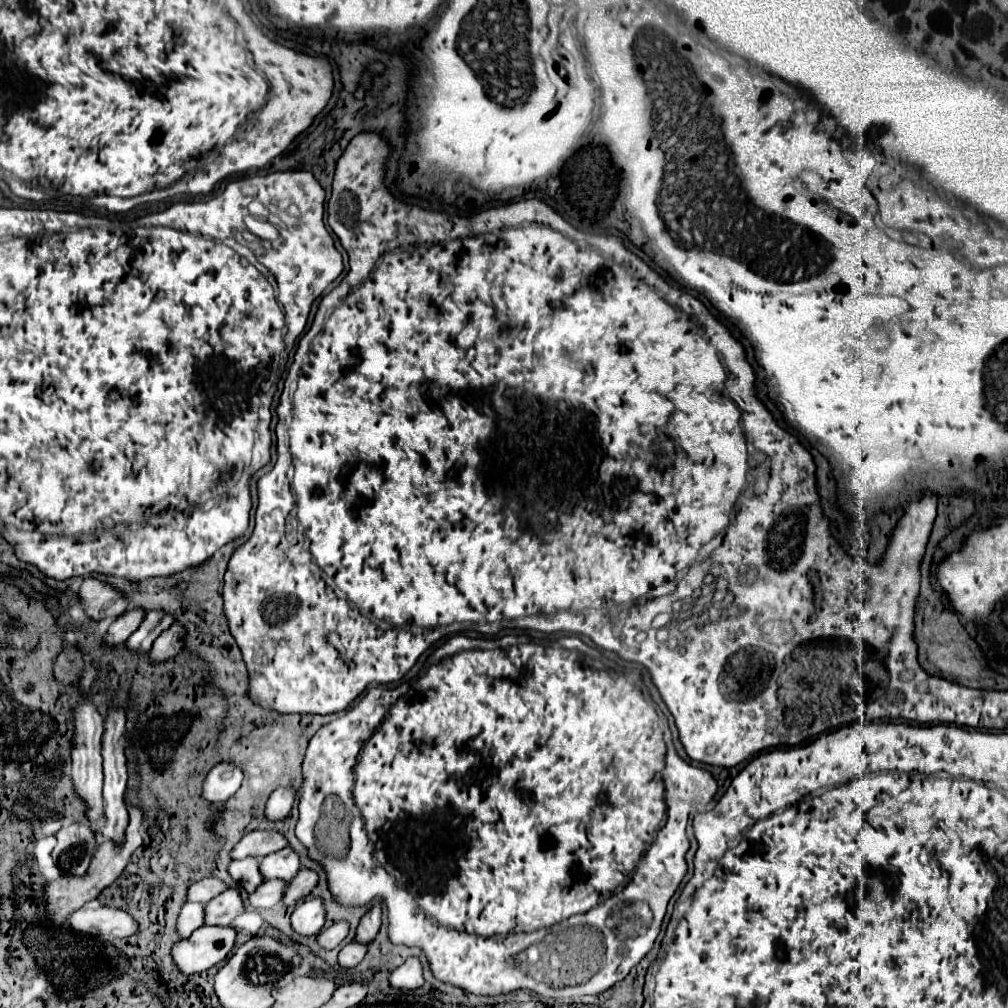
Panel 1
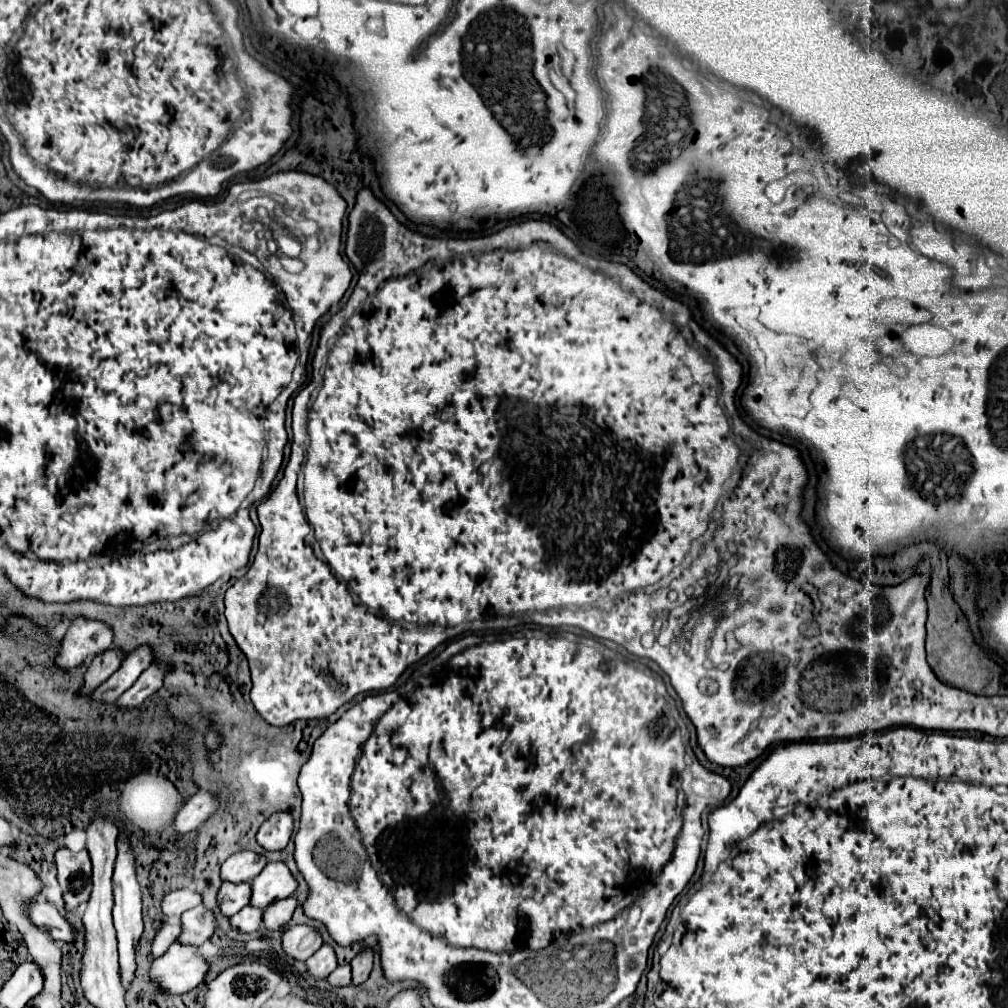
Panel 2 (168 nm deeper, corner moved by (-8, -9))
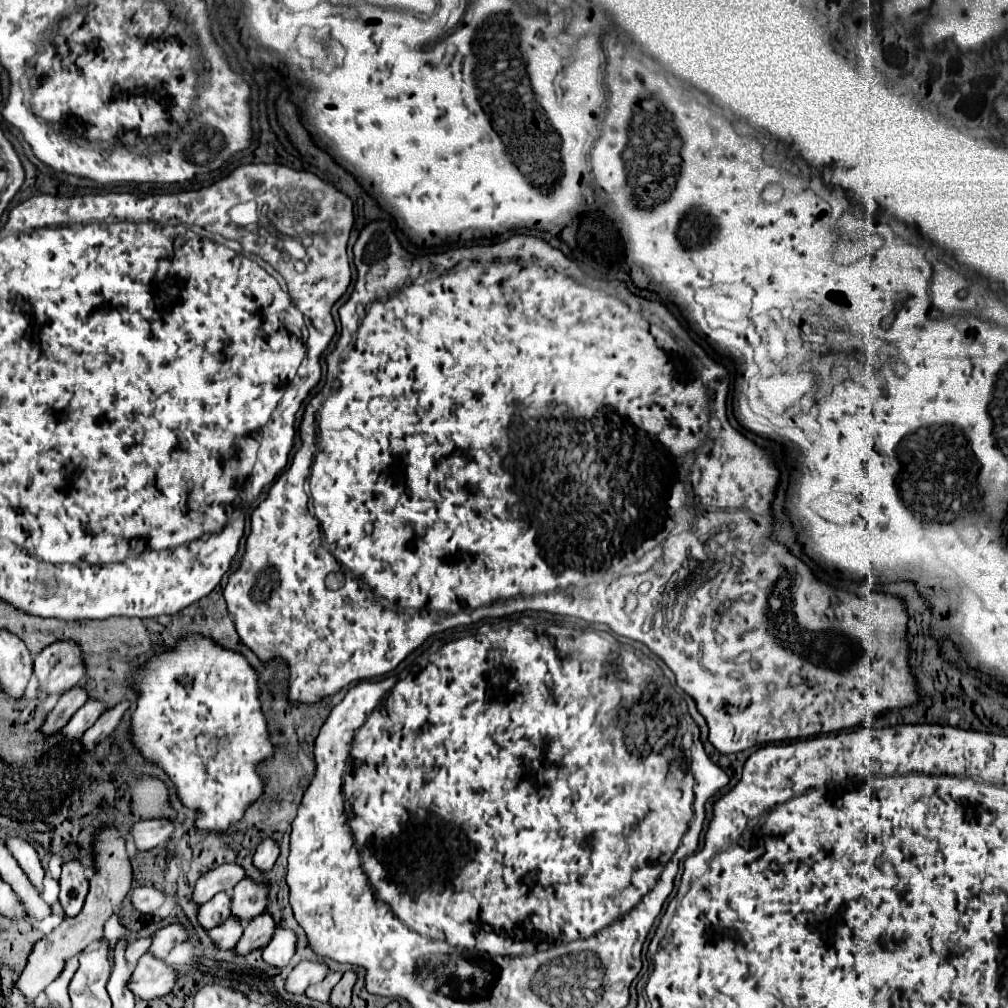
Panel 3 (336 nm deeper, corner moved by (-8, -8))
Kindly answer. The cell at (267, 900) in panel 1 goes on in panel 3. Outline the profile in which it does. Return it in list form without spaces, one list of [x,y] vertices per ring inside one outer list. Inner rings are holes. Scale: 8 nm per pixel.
[[[229,918],[225,920],[221,926],[215,926],[211,928],[209,932],[209,938],[213,940],[213,944],[219,948],[219,950],[229,950],[237,944],[237,940],[241,938],[243,934],[243,924],[237,922],[235,918]]]

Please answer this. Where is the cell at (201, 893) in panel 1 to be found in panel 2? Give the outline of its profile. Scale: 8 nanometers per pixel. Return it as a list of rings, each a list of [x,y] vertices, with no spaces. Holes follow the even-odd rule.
[[[191,887],[167,893],[163,897],[163,913],[167,917],[181,917],[185,911],[197,905],[201,905],[201,895],[197,895],[197,891],[193,891]]]

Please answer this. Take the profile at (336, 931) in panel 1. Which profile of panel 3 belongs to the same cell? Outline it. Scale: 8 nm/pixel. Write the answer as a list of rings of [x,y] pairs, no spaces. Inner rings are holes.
[[[299,962],[285,980],[285,990],[289,994],[303,994],[311,984],[321,982],[329,968],[319,962]]]

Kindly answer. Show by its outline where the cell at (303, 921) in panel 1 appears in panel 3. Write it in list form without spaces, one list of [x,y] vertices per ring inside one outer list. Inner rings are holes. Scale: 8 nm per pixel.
[[[279,928],[275,930],[271,942],[263,948],[263,962],[271,968],[283,968],[289,964],[291,956],[295,954],[295,944],[297,944],[297,936],[291,930]]]

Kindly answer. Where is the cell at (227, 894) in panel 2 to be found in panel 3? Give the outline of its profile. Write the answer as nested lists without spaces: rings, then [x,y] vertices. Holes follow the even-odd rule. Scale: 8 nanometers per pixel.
[[[221,892],[221,894],[215,894],[213,900],[199,906],[197,922],[201,928],[209,930],[209,928],[225,922],[229,918],[229,914],[231,914],[231,898],[225,892]]]

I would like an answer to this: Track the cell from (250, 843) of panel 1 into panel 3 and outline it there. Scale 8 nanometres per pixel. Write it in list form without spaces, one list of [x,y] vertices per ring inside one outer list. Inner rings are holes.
[[[223,864],[213,868],[211,872],[203,874],[193,888],[191,900],[201,906],[209,902],[217,892],[231,892],[233,886],[245,878],[245,870],[237,864]]]

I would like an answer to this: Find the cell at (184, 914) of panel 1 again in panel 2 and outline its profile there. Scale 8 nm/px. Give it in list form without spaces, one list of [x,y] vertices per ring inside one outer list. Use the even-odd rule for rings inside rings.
[[[181,923],[161,927],[161,931],[159,931],[159,933],[155,935],[155,939],[153,939],[153,949],[151,949],[151,953],[153,953],[155,957],[161,957],[161,955],[177,941],[177,935],[181,935]]]

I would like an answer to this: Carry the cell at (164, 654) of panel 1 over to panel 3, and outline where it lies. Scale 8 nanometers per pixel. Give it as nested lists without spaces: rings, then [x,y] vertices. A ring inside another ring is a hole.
[[[121,702],[121,704],[115,706],[113,710],[101,714],[99,720],[97,720],[97,722],[83,734],[83,738],[81,738],[83,750],[93,750],[103,738],[107,738],[107,736],[113,732],[113,728],[119,724],[119,720],[121,720],[121,716],[123,716],[123,712],[125,712],[127,708],[129,708],[129,702]]]

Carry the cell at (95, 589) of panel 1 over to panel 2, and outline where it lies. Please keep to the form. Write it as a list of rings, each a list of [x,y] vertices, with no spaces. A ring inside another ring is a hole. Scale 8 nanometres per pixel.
[[[75,619],[65,639],[61,641],[55,663],[63,669],[77,667],[93,655],[103,653],[113,643],[113,633],[97,619]]]

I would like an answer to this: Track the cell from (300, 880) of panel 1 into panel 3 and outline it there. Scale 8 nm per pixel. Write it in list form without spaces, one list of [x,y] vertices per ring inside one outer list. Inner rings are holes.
[[[259,914],[245,926],[241,940],[233,948],[235,954],[249,954],[251,950],[265,948],[269,944],[269,940],[273,938],[273,932],[275,932],[273,918],[269,914]]]

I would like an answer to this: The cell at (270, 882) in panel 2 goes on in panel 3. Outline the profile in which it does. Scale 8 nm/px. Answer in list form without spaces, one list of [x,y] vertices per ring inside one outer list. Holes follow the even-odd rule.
[[[243,878],[231,894],[231,916],[249,922],[267,908],[267,886],[257,886],[249,878]]]

